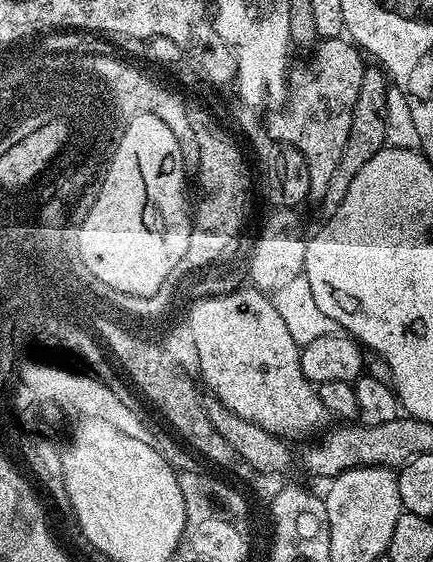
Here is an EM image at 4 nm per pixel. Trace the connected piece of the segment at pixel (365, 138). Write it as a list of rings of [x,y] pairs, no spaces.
[[[367,67],[364,78],[360,82],[360,94],[356,94],[356,106],[352,110],[352,130],[348,130],[348,143],[344,146],[344,154],[340,154],[340,162],[336,166],[336,174],[332,174],[332,182],[328,182],[328,190],[320,201],[320,207],[326,214],[334,212],[344,202],[344,194],[348,194],[348,186],[352,186],[352,178],[360,174],[360,166],[372,158],[386,143],[386,89],[388,77],[381,67]]]

